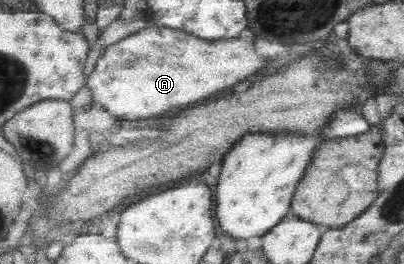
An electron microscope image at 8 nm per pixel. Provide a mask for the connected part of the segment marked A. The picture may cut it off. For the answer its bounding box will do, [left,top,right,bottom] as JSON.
[86,25,271,120]

